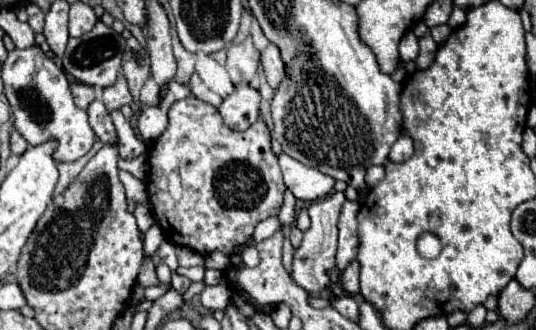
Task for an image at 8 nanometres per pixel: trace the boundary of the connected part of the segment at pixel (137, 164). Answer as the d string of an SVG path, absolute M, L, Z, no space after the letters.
M140 154L134 160L122 160L120 158L118 160L118 168L130 172L132 176L136 176L136 178L140 178L144 182L146 180L146 168L148 168L148 156L146 154Z

